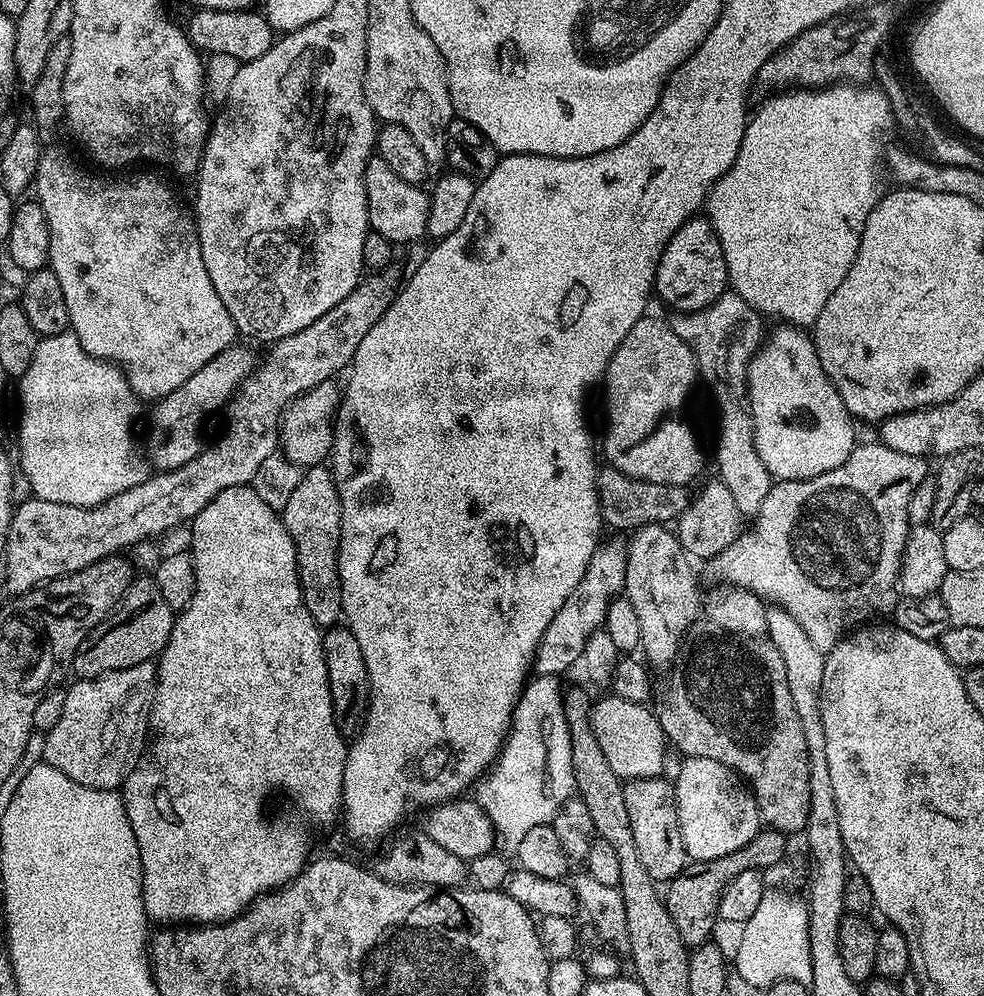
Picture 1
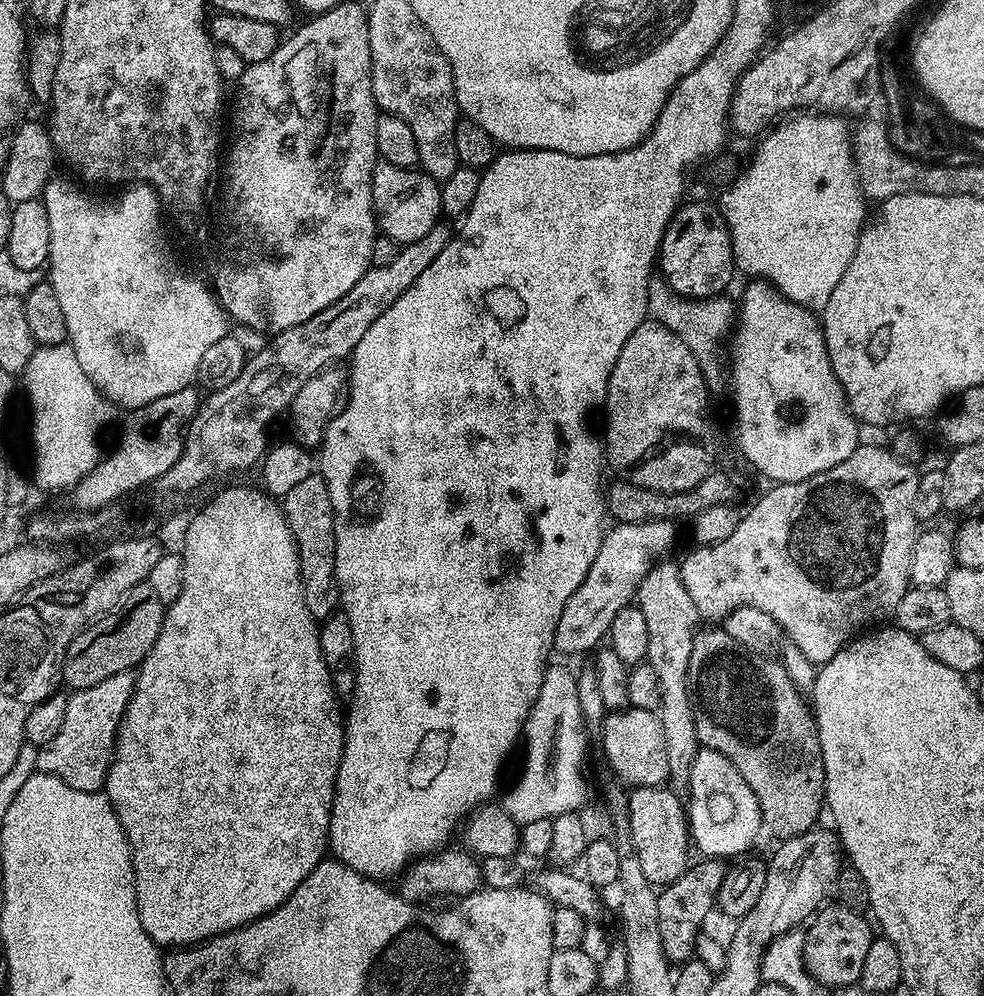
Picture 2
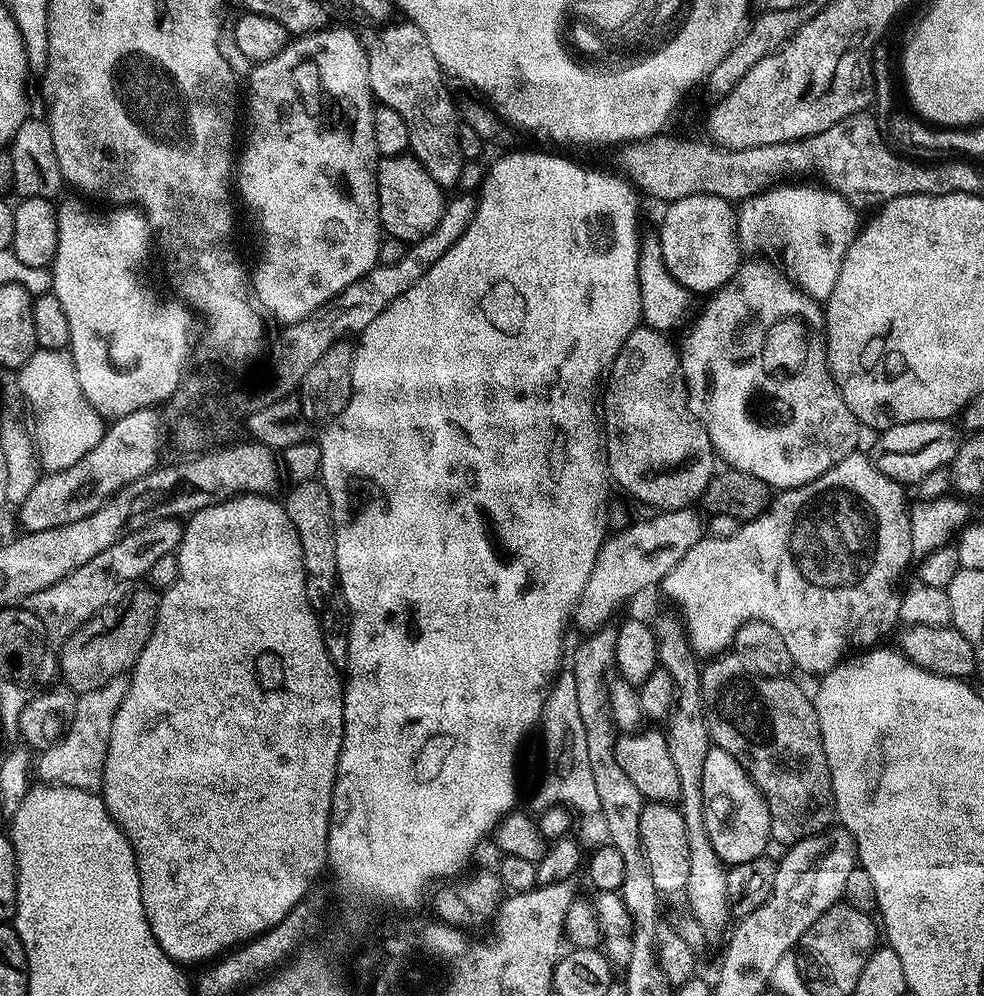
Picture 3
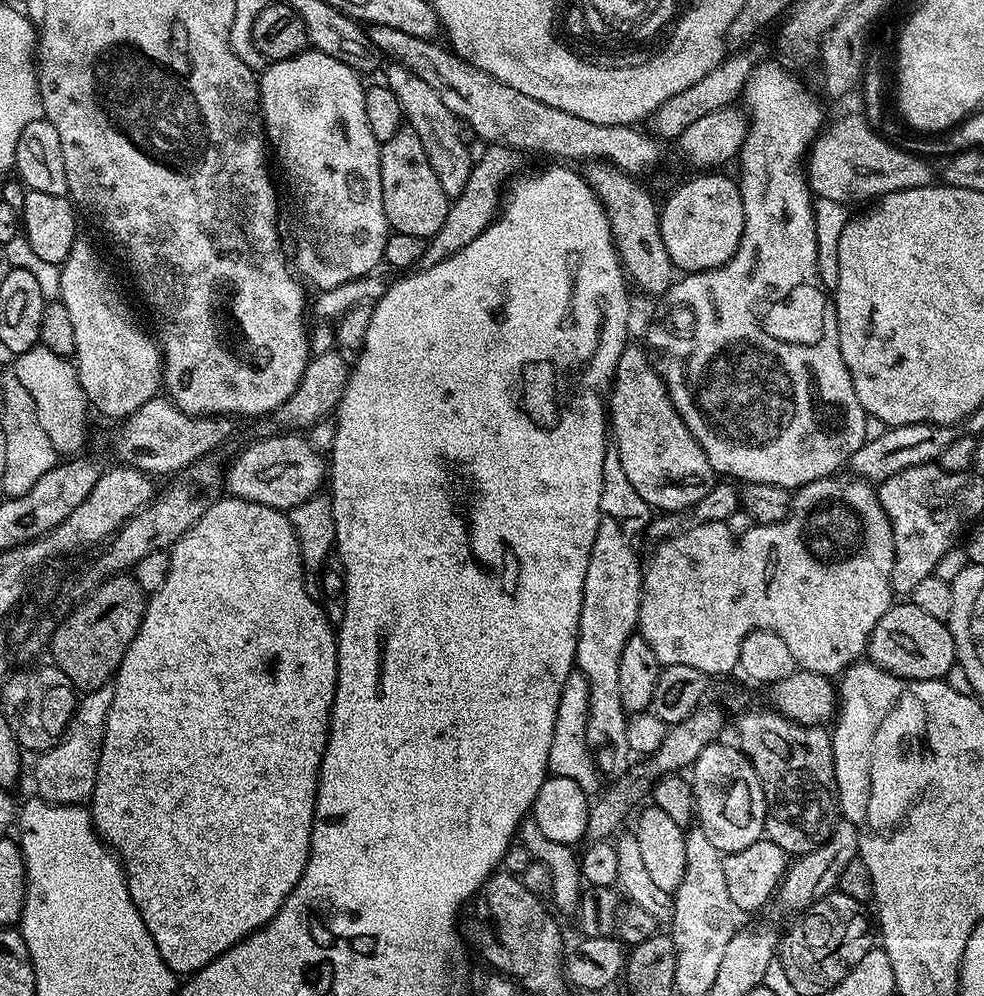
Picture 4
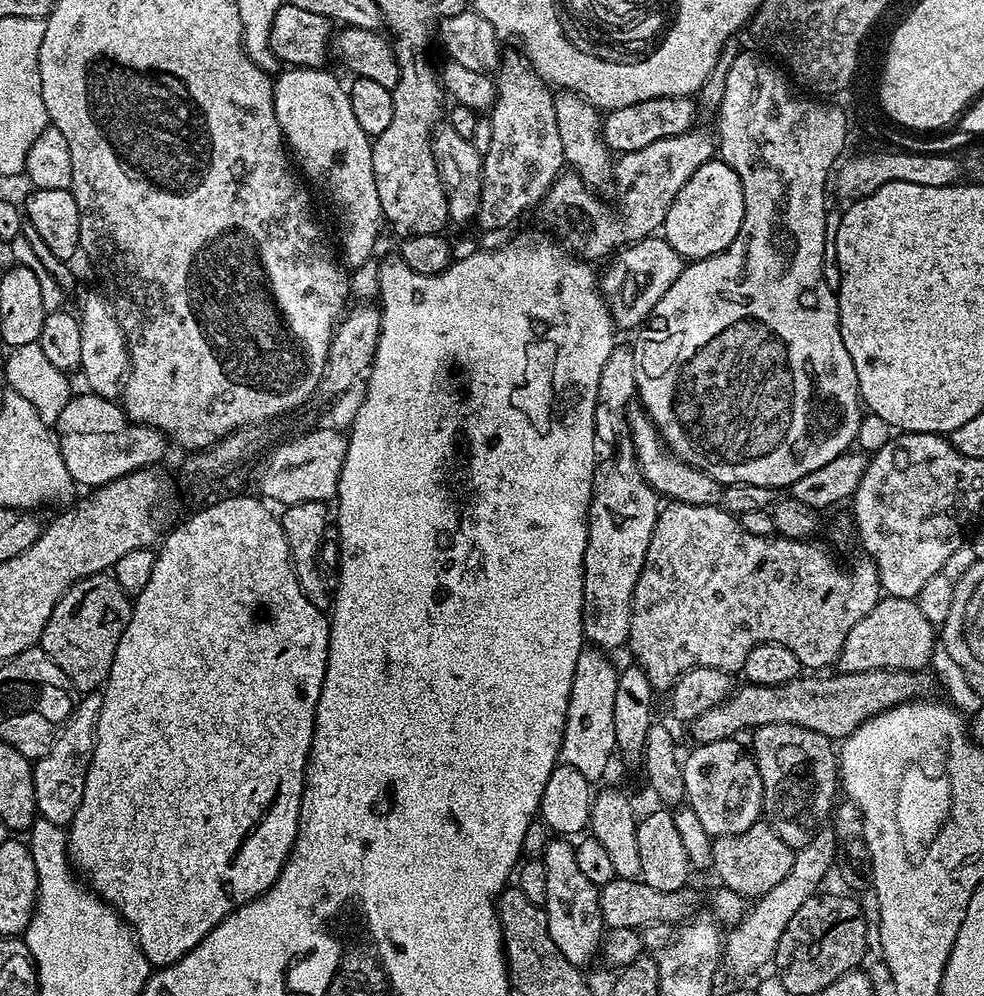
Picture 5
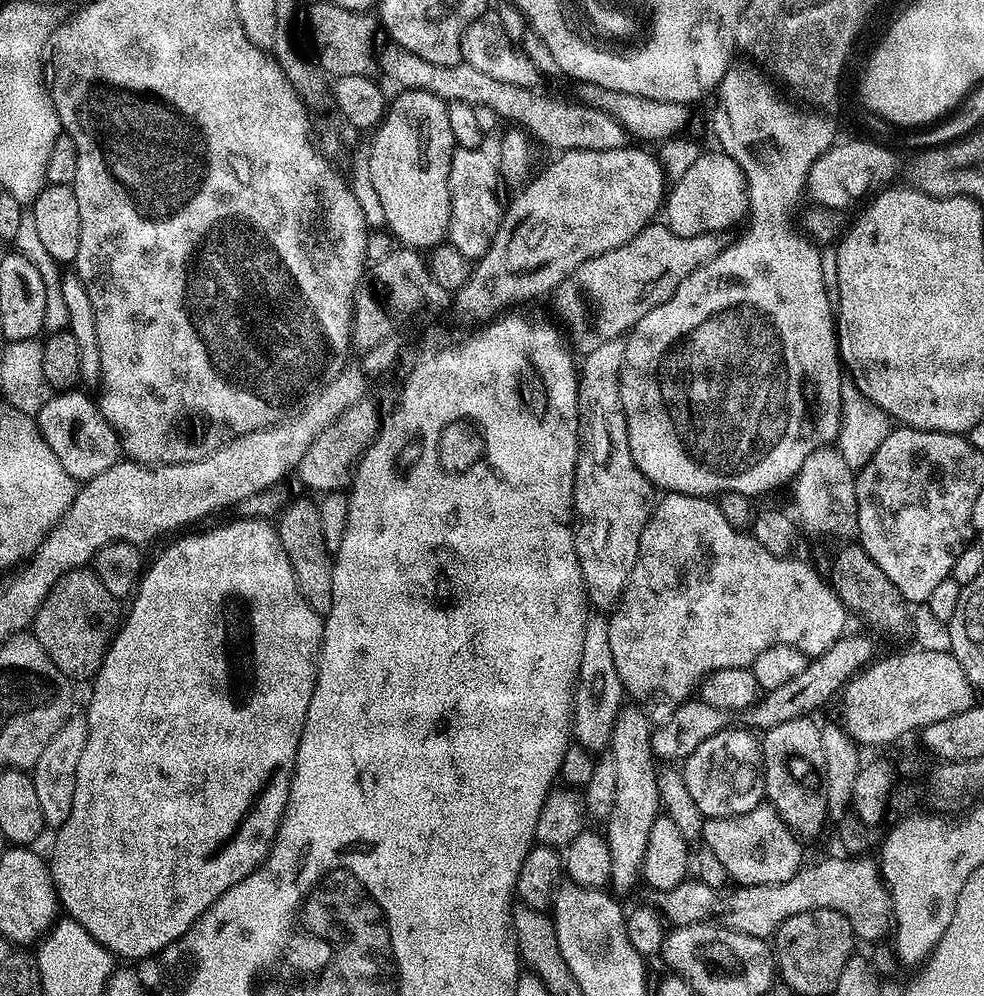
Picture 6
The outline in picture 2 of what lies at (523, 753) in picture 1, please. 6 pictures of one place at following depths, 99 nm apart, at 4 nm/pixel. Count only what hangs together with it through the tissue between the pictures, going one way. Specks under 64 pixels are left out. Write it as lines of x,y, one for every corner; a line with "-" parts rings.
553,663
544,672
542,690
532,707
532,714
526,725
526,740
528,736
528,768
536,780
520,780
516,789
508,796
507,815
521,825
532,820
548,820
562,815
563,812
576,812
584,804
588,796
588,788
584,785
584,755
588,752
588,736
586,725
582,718
582,706
578,702
577,673
571,672
562,665

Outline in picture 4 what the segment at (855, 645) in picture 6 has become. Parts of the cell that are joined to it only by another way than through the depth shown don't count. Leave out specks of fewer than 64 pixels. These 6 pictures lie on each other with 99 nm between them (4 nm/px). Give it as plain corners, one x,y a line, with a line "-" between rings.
911,602
893,603
892,607
886,610
886,614
878,618
878,626
874,626
872,636
868,640
866,656
871,663
878,665
882,670
900,676
904,680
942,680
947,677
951,668
957,667
954,638
947,623
918,610
918,606
914,606

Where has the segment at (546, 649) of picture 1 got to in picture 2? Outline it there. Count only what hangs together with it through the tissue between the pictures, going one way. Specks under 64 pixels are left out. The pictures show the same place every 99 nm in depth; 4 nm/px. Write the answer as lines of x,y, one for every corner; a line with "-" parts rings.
647,520
646,523
616,524
605,533
586,578
563,607
553,644
558,652
584,652
611,631
614,618
631,603
630,598
637,595
645,577
669,557
676,544
676,526
671,520

